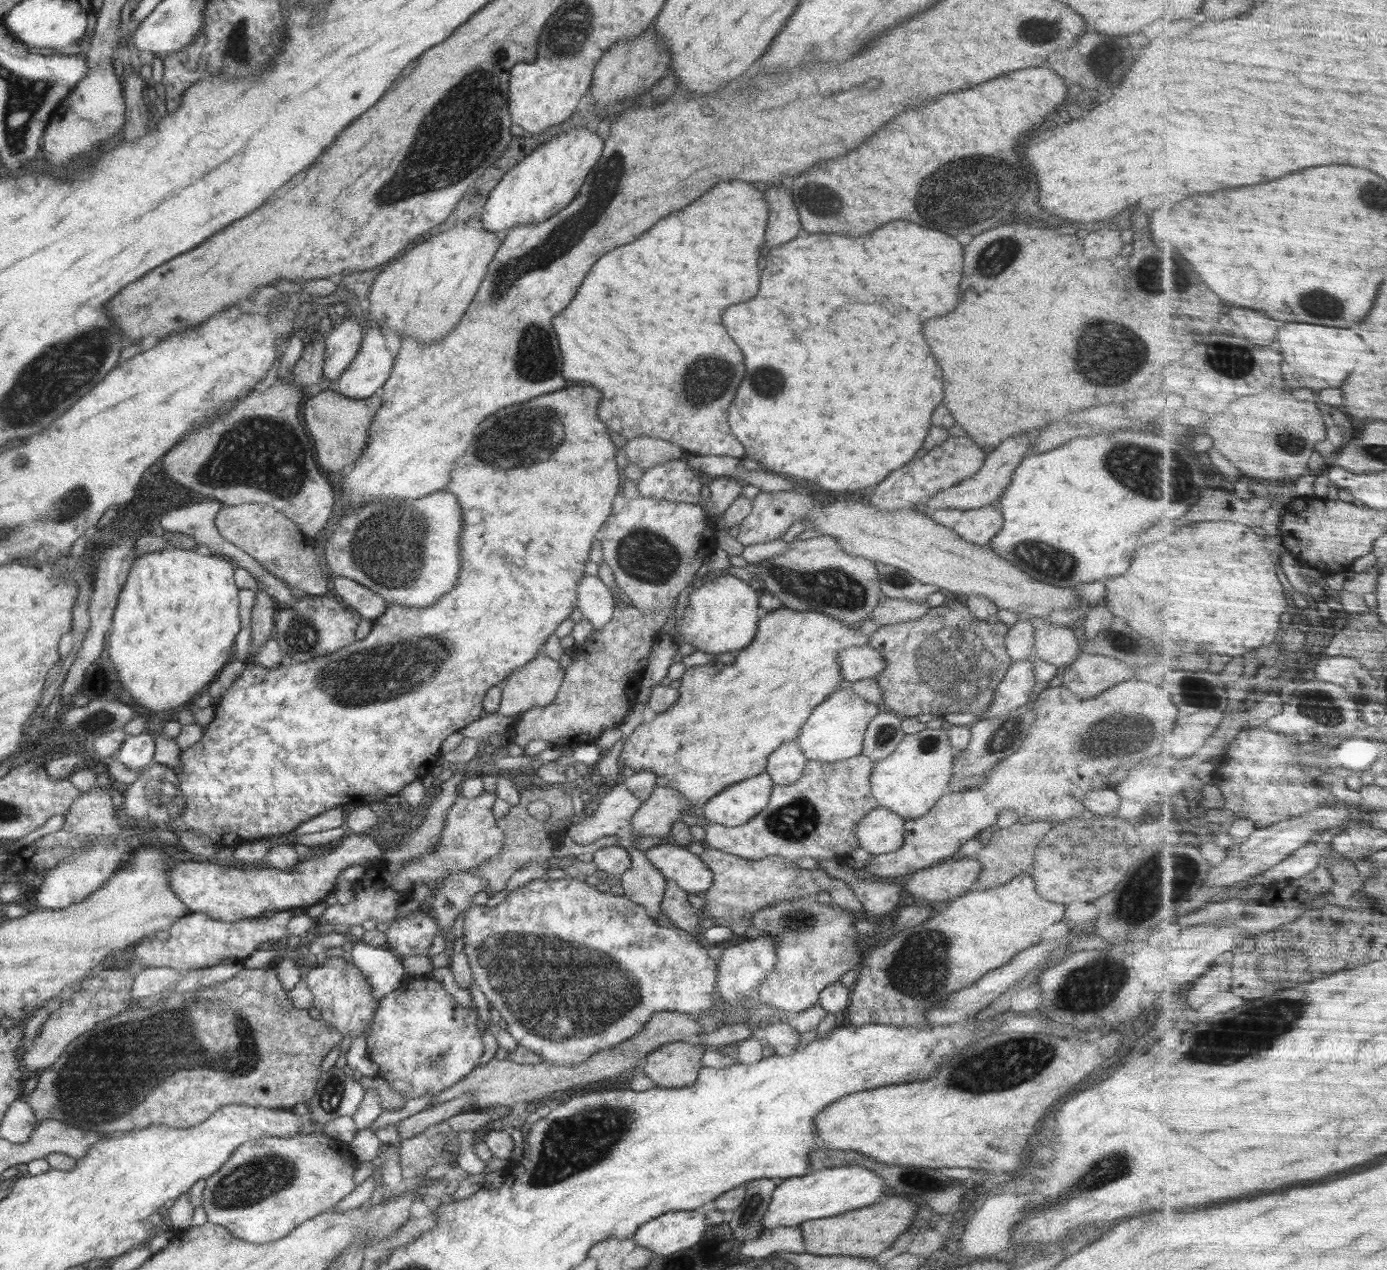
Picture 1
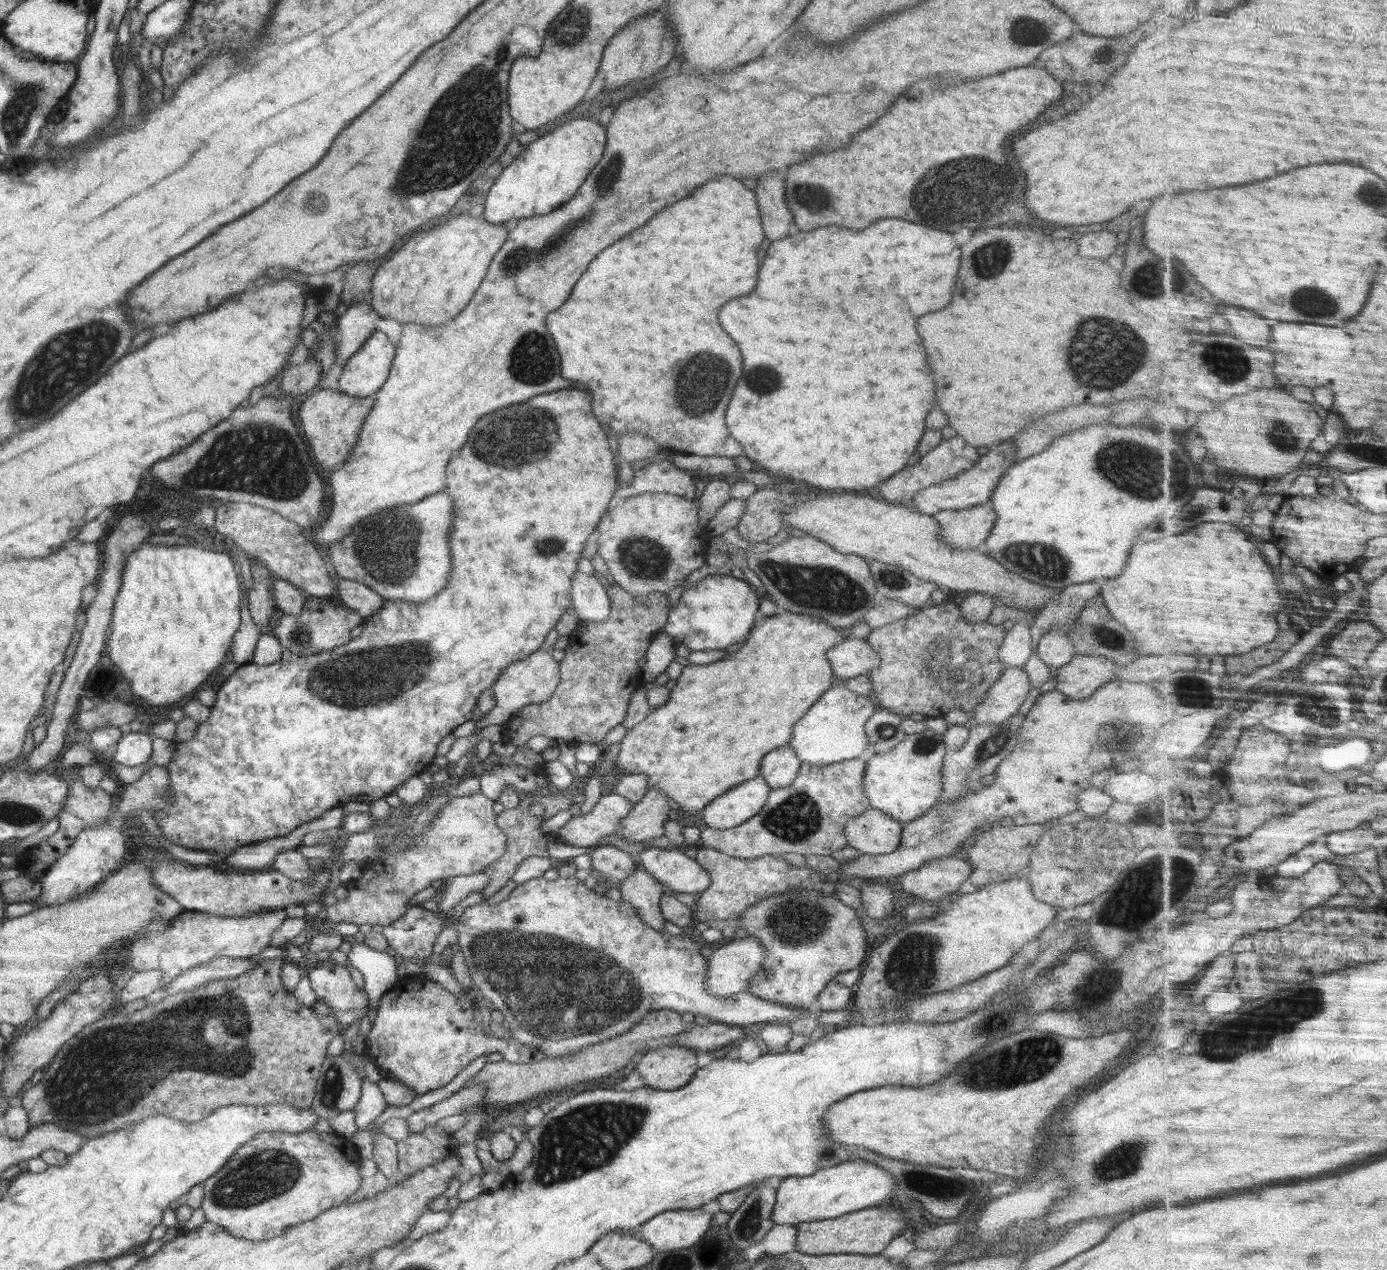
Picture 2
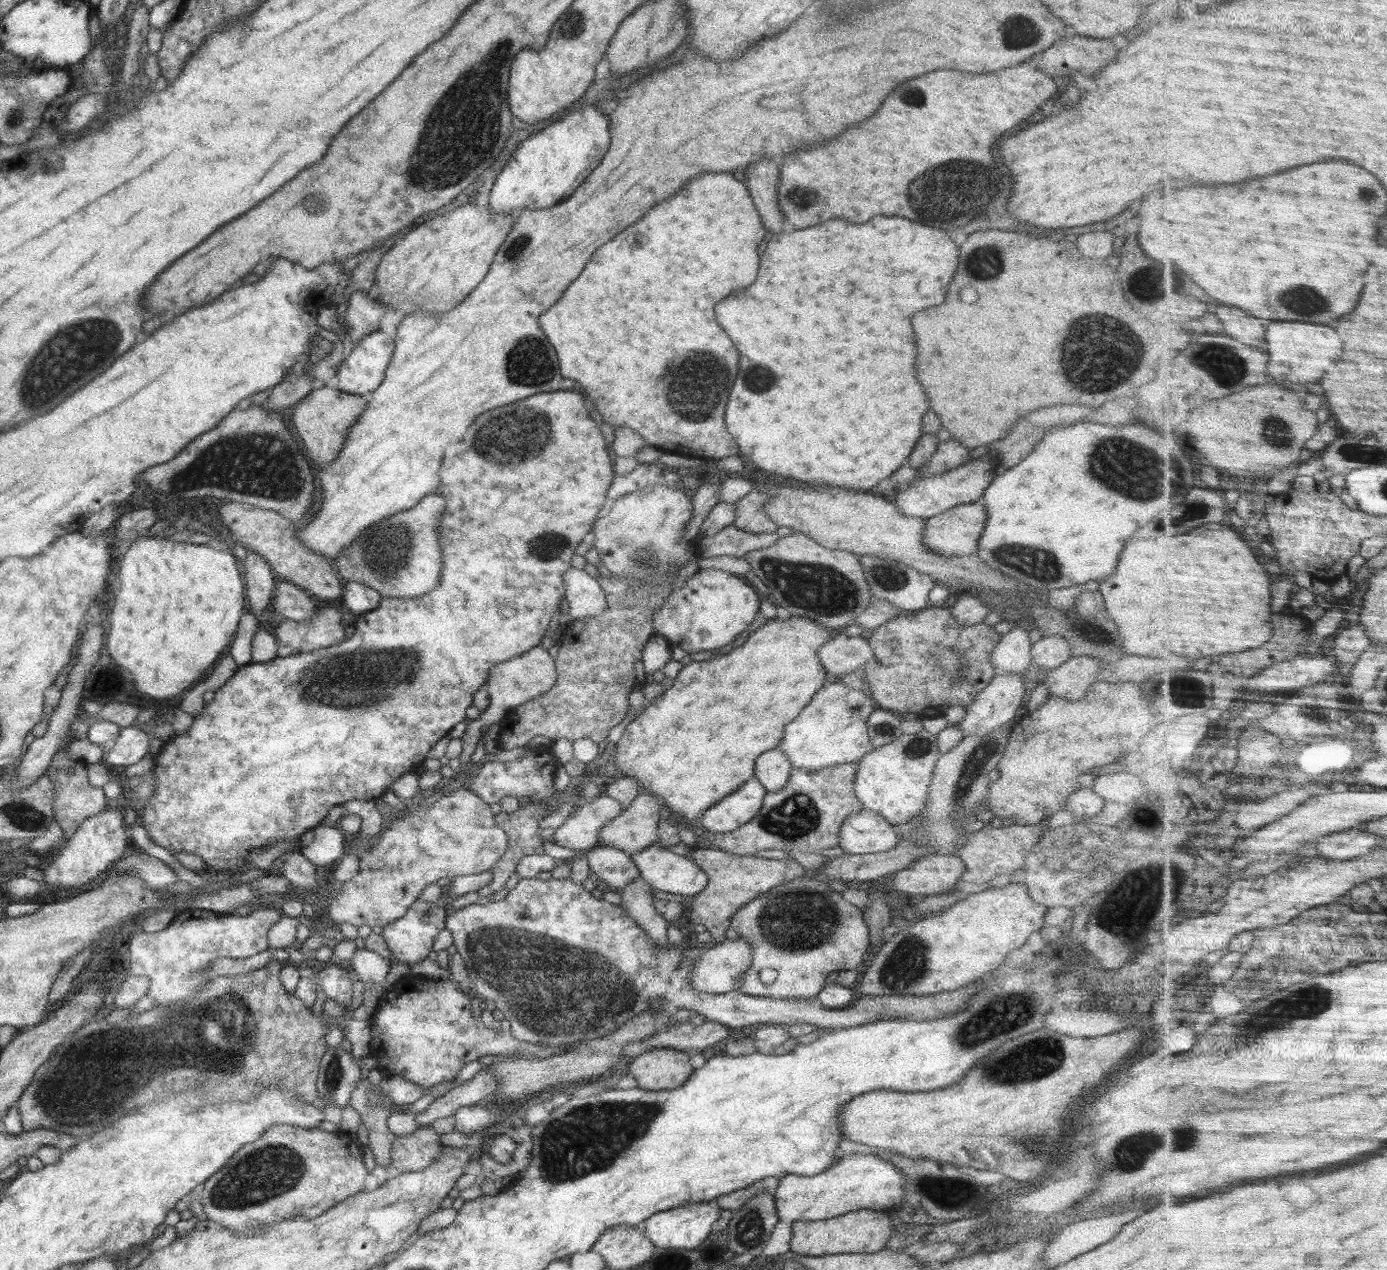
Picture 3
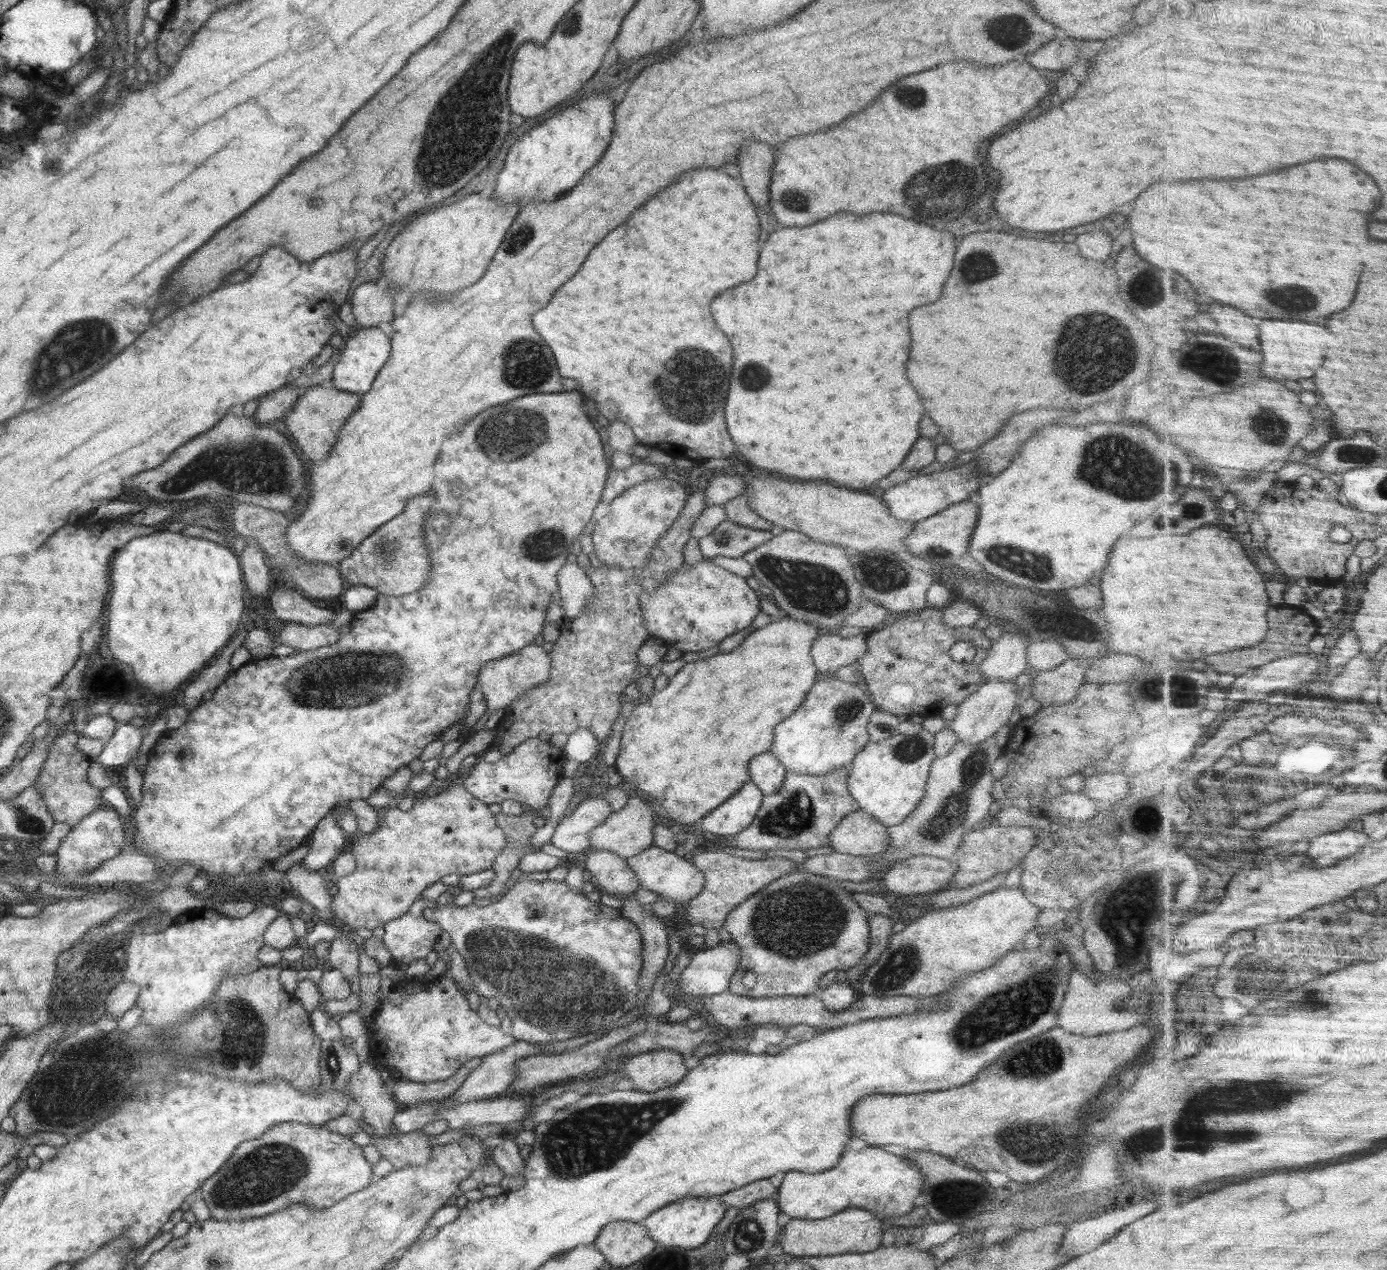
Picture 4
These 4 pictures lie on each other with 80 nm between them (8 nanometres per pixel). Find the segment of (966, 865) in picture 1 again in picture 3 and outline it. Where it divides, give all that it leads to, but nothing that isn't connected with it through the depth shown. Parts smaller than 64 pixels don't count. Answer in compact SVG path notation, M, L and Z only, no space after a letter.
M928 854L914 861L914 865L895 872L887 880L893 890L909 895L938 895L959 887L966 870L955 855Z

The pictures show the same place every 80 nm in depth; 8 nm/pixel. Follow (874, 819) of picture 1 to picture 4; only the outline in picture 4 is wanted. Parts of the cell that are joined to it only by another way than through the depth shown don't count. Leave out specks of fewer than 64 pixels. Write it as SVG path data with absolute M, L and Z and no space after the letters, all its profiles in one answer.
M862 810L848 814L829 835L829 846L852 856L882 855L889 847L886 827Z

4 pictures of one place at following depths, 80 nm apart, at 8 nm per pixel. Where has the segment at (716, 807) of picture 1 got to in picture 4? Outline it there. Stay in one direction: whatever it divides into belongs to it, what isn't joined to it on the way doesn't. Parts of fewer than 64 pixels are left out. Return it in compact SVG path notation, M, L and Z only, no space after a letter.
M745 782L724 804L706 814L699 821L696 830L701 834L733 837L746 830L756 819L762 803L762 792L755 782Z

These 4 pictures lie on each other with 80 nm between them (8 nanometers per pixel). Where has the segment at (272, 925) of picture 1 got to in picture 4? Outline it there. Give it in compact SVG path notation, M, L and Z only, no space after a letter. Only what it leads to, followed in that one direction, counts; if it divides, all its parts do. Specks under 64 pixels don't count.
M257 906L250 914L244 916L244 918L232 918L226 916L225 914L220 914L216 908L197 908L192 909L186 912L183 912L181 915L178 915L173 919L173 923L169 928L166 928L163 932L157 932L156 934L142 934L138 932L129 940L128 960L126 964L126 969L123 971L122 980L126 982L134 983L139 988L139 995L137 998L136 1005L140 1006L143 1010L143 1015L141 1016L141 1022L144 1024L150 1024L154 1026L154 1030L164 1030L164 1028L172 1028L174 1024L180 1024L180 1022L188 1021L188 1014L198 1010L200 1006L204 1006L204 1000L210 1000L212 994L216 992L217 986L228 977L238 978L240 975L251 973L256 969L260 968L261 964L259 961L259 950L262 949L264 944L264 932L270 926L270 923L280 914L278 906Z

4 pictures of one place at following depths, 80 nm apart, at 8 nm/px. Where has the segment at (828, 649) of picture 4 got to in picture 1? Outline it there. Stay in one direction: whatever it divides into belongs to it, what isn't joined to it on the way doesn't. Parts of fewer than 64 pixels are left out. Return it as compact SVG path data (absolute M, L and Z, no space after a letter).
M868 643L839 652L841 675L845 685L865 678L876 679L884 670L885 658Z

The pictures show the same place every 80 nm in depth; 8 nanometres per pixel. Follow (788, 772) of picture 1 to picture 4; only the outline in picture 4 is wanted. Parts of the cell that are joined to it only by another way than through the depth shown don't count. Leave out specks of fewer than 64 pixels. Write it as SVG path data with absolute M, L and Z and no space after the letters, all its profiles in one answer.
M772 752L758 754L750 762L751 781L756 783L763 796L777 794L783 785L787 770Z

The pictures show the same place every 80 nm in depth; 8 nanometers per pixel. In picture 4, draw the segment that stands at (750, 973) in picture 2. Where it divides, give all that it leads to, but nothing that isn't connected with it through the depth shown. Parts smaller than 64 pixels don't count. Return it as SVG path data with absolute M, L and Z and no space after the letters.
M732 941L692 954L690 963L678 980L686 1000L727 994L729 984L740 964L740 947Z

